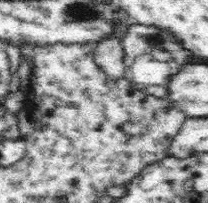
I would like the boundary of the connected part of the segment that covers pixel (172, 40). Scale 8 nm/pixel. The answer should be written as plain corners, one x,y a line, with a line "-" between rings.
128,24
126,32
121,36
123,46
123,64
132,66
134,58
140,54
152,54
158,60
170,62
174,70
178,70
180,64
188,64
192,58
192,52
186,50
180,40
170,30
158,30
156,26
146,24

